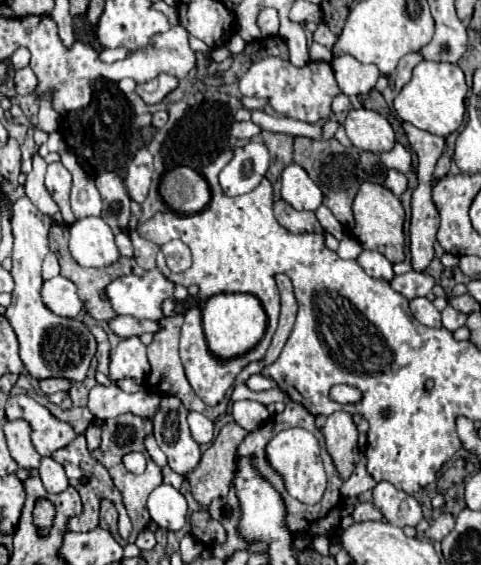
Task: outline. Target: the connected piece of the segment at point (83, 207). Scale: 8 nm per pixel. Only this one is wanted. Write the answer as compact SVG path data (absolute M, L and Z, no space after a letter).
M63 153L61 161L73 173L73 187L71 187L71 209L77 219L83 217L101 216L103 203L93 177L89 177L77 163L73 153Z

